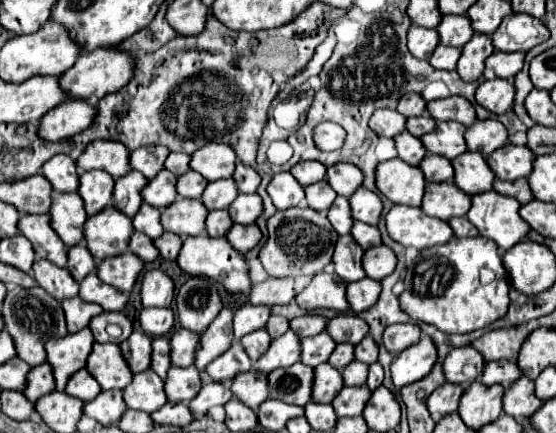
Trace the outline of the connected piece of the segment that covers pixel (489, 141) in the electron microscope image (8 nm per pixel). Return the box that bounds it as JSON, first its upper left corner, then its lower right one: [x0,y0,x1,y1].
[465,119,507,157]

